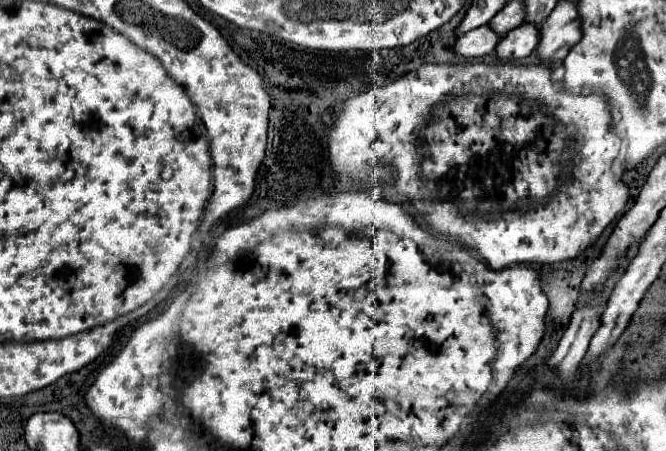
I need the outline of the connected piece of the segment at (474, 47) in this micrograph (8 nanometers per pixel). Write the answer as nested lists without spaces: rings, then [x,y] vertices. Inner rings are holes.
[[[482,25],[482,27],[458,37],[458,41],[454,45],[454,49],[456,49],[454,53],[458,57],[466,57],[466,59],[484,57],[496,49],[498,41],[500,41],[500,35],[494,33],[488,25]]]

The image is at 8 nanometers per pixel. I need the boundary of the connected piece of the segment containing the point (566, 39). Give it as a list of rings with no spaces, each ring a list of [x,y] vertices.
[[[560,1],[548,15],[544,25],[540,25],[536,55],[540,61],[562,61],[578,39],[580,19],[576,13],[576,3]]]

